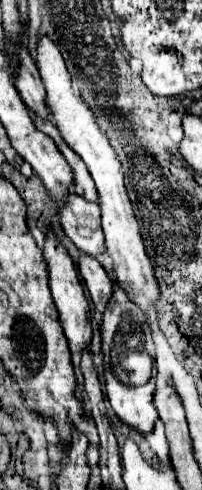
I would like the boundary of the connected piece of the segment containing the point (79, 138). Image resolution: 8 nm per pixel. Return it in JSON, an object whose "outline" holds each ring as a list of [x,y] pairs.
{"outline":[[[48,37],[38,39],[38,61],[36,67],[40,71],[40,77],[46,87],[46,101],[50,109],[50,119],[58,127],[64,141],[80,155],[80,159],[86,163],[96,189],[100,197],[100,209],[102,209],[102,229],[106,235],[106,249],[110,257],[114,259],[114,275],[120,289],[126,291],[126,295],[132,299],[132,303],[140,305],[140,309],[148,315],[150,311],[156,311],[156,303],[160,299],[158,281],[154,277],[154,267],[150,257],[146,255],[140,227],[132,209],[132,203],[128,199],[124,177],[122,177],[122,165],[114,153],[114,149],[108,143],[108,137],[98,129],[96,119],[90,111],[90,107],[82,101],[82,97],[76,97],[72,91],[70,73],[64,65],[64,59],[58,51],[58,47]]]}

